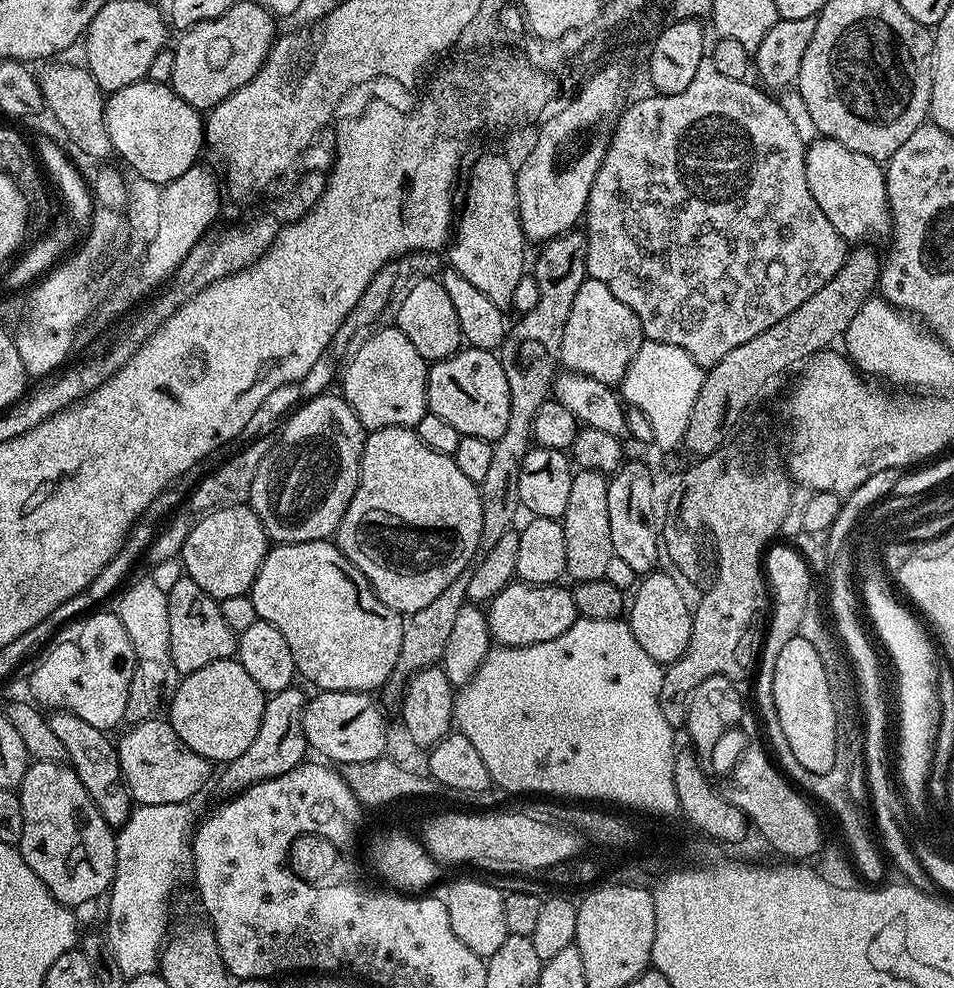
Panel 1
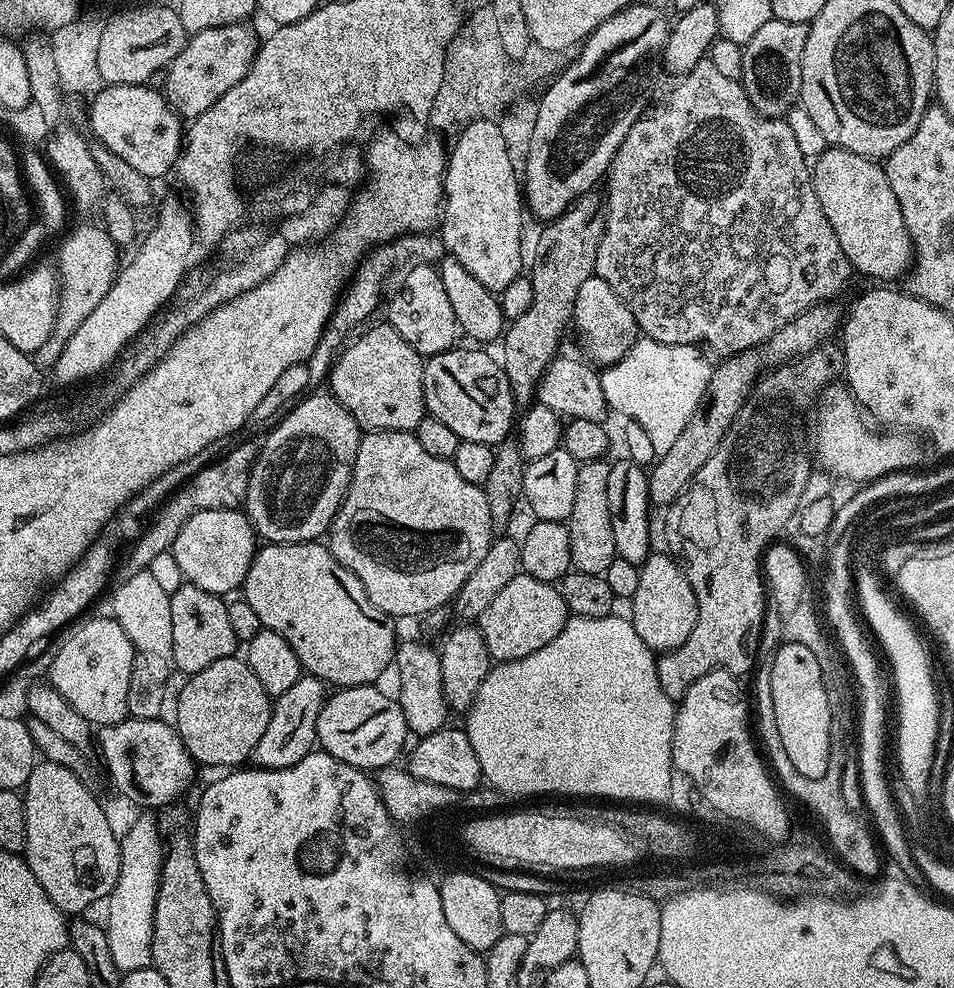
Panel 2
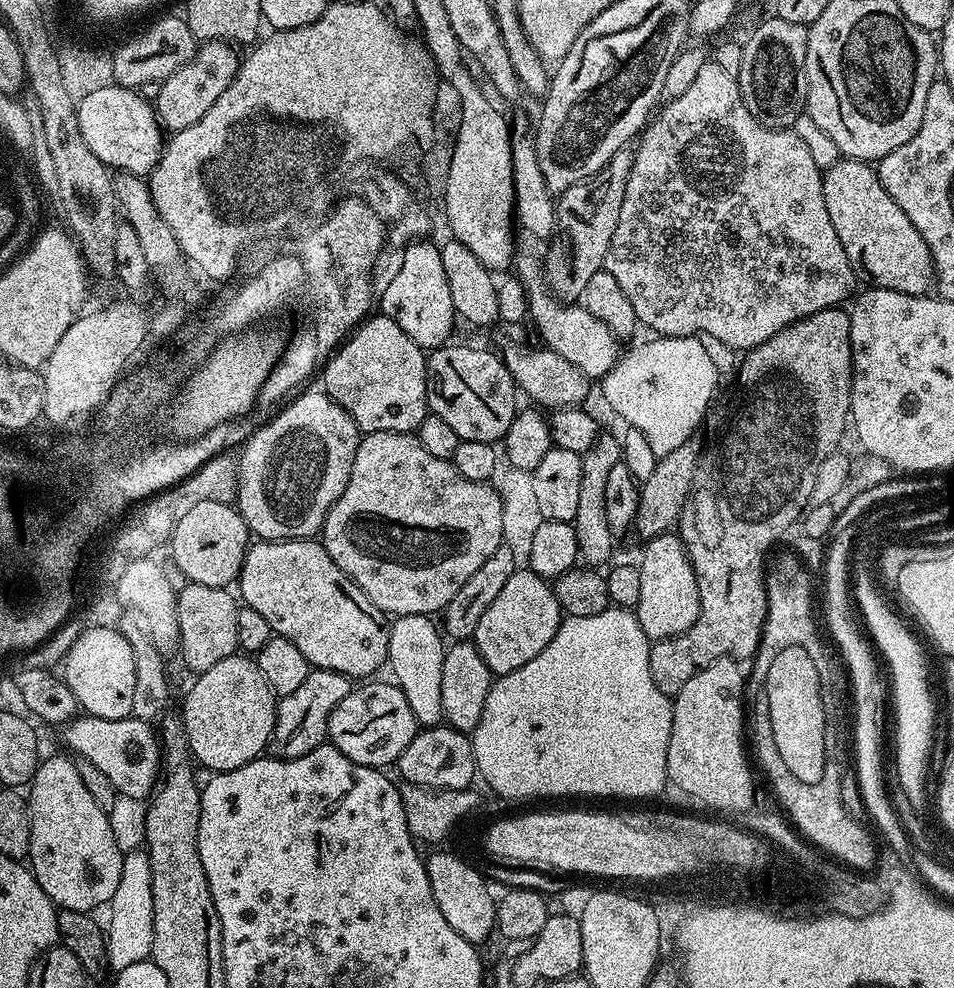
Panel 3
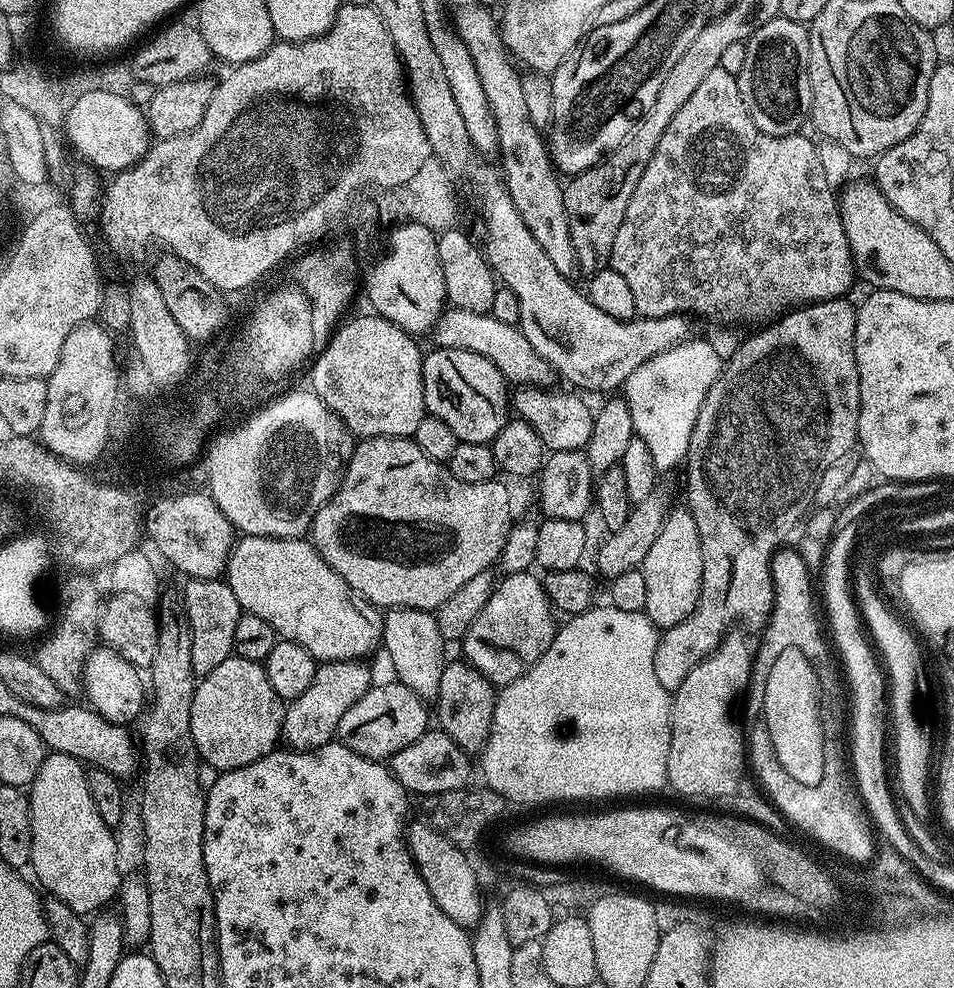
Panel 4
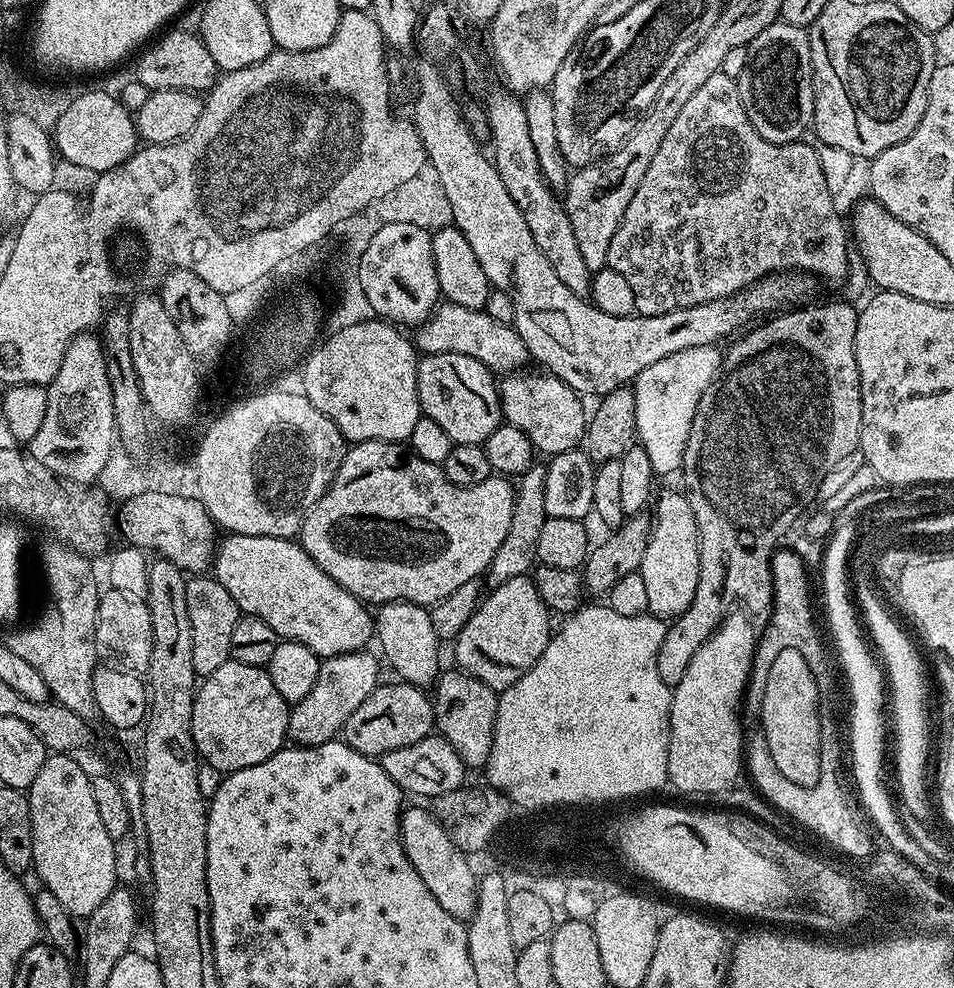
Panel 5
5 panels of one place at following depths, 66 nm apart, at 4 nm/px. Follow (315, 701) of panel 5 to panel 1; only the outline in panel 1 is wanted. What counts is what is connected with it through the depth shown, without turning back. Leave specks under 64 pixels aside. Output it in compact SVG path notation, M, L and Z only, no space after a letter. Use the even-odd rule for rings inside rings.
M299 686L271 693L265 699L262 726L258 726L254 742L250 742L250 746L241 756L227 761L225 768L228 769L220 776L220 784L225 788L225 793L235 794L252 784L278 778L305 763L304 752L309 751L308 739L304 733L305 703L306 695L304 696Z

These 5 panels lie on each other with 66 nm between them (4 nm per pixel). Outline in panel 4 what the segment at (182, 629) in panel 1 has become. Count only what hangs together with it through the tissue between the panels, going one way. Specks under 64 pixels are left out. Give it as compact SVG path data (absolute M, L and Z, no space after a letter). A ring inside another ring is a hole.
M189 579L187 583L182 591L182 599L190 626L190 662L197 677L201 677L210 674L214 666L226 662L226 658L233 655L234 630L238 626L242 609L238 598L234 598L234 590L230 590L223 579Z

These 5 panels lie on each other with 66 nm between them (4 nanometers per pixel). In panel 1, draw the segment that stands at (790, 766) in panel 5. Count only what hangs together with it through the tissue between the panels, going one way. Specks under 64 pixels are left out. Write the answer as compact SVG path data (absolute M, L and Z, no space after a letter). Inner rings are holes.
M801 634L794 635L786 646L782 646L778 654L778 663L774 666L774 706L778 710L778 722L782 722L782 734L786 734L786 742L790 754L798 758L806 770L814 774L826 774L834 764L836 743L832 733L832 704L828 704L828 684L824 684L824 668L816 660L818 650Z

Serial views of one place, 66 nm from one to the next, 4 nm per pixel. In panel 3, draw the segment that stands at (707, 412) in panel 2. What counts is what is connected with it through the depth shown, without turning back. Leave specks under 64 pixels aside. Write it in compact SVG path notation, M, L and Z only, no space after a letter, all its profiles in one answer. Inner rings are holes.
M696 438L687 440L682 446L678 446L678 450L670 450L670 454L659 457L654 466L654 474L642 481L634 525L634 532L641 536L641 541L647 542L661 536L673 527L671 524L676 519L677 523L685 515L686 505L692 494L694 474L698 470L702 455L702 444L698 441Z

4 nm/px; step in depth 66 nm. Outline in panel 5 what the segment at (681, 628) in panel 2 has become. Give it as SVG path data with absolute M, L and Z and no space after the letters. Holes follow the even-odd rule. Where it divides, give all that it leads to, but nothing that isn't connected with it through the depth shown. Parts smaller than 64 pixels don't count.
M683 491L664 492L659 496L660 493L654 500L654 527L638 571L642 582L646 582L648 612L661 618L675 618L688 609L690 602L694 602L698 590L700 535L694 510L690 510L690 502Z

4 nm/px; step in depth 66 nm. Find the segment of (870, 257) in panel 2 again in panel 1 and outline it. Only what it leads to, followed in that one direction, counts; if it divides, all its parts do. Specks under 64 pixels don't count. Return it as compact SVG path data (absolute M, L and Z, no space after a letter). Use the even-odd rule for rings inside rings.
M817 138L807 145L804 161L806 182L814 202L818 202L822 214L830 218L830 226L838 230L845 242L876 242L872 240L891 233L892 211L888 209L885 169L877 160L858 154L837 140Z

